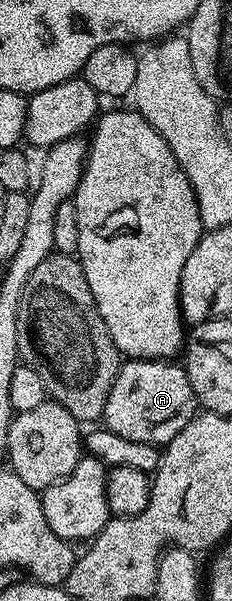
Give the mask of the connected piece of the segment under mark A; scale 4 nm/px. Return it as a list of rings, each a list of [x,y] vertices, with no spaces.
[[[126,359],[115,374],[115,382],[107,394],[107,406],[103,417],[104,427],[110,428],[123,438],[131,438],[131,442],[147,442],[164,446],[187,426],[194,416],[198,415],[199,405],[195,390],[191,390],[191,382],[187,378],[184,367],[173,360],[134,360]]]

